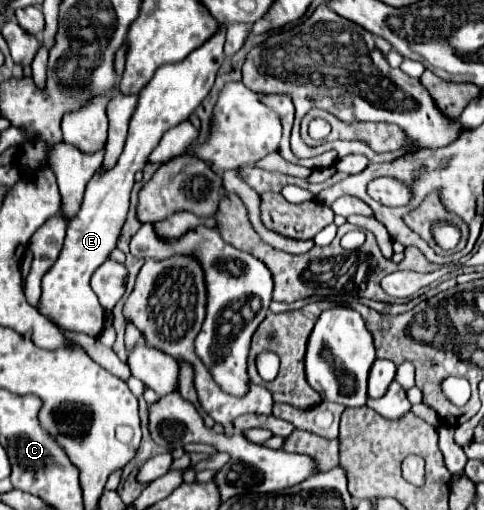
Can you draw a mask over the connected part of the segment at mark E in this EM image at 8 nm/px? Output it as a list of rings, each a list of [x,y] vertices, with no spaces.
[[[222,25],[220,33],[208,39],[196,51],[192,51],[184,61],[162,65],[156,71],[152,81],[138,95],[138,107],[130,119],[124,151],[120,153],[116,165],[112,169],[100,167],[88,181],[80,211],[68,219],[62,251],[52,269],[48,269],[42,277],[42,295],[38,301],[38,311],[50,321],[54,321],[60,329],[86,333],[90,337],[98,337],[102,333],[106,311],[102,309],[96,293],[90,287],[90,277],[116,247],[120,229],[126,221],[136,171],[144,169],[144,165],[148,163],[148,155],[160,143],[162,135],[178,123],[186,121],[192,115],[192,111],[202,103],[202,99],[210,93],[216,79],[216,71],[224,61],[224,37],[226,25]]]

